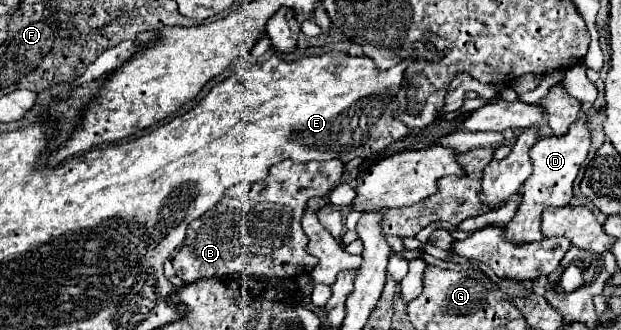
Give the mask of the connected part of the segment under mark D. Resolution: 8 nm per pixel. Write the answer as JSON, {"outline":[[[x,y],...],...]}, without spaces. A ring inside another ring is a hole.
{"outline":[[[583,119],[575,121],[565,135],[551,135],[551,137],[541,137],[537,143],[531,147],[531,153],[535,159],[533,161],[533,173],[523,185],[523,199],[521,205],[515,213],[515,217],[507,223],[507,239],[515,243],[525,243],[525,241],[537,241],[543,239],[541,235],[541,213],[545,207],[555,205],[567,205],[573,197],[573,181],[579,173],[581,163],[587,159],[589,151],[589,129]]]}

